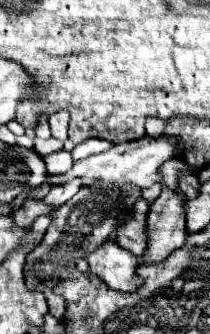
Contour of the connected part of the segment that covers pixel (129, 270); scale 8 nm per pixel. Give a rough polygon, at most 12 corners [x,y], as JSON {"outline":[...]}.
{"outline":[[114,241],[86,257],[92,273],[116,291],[144,283],[138,259]]}

